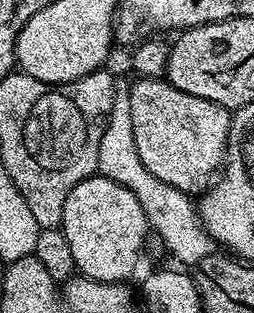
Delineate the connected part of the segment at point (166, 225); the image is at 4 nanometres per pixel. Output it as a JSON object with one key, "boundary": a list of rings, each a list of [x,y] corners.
{"boundary":[[[116,84],[113,107],[101,135],[98,172],[128,189],[137,203],[141,203],[141,211],[145,211],[150,232],[156,233],[160,243],[171,252],[171,257],[175,260],[172,262],[183,267],[193,267],[210,253],[216,252],[216,243],[205,231],[192,198],[177,187],[169,187],[169,183],[161,183],[157,175],[149,175],[149,167],[141,163],[141,155],[137,155],[137,143],[133,143],[133,123],[129,115],[130,94],[131,90],[126,84]]]}

